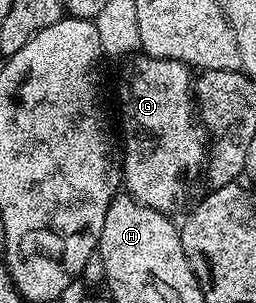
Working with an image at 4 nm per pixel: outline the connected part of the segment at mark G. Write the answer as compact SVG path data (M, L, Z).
M137 54L134 59L125 68L125 73L121 76L121 89L118 90L117 96L121 99L121 132L125 135L125 152L123 148L123 184L127 189L128 195L139 201L148 208L155 209L156 212L173 214L173 211L180 206L185 200L185 179L193 176L197 171L202 171L203 165L207 160L207 144L197 137L197 132L193 127L198 127L199 120L195 115L195 76L188 64L180 64L178 60L164 60L144 54Z

